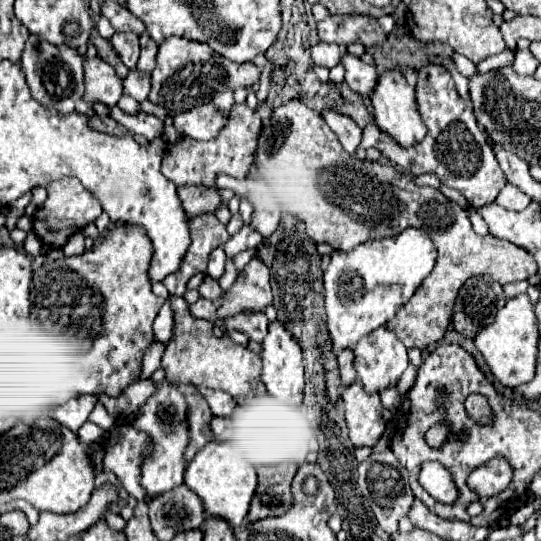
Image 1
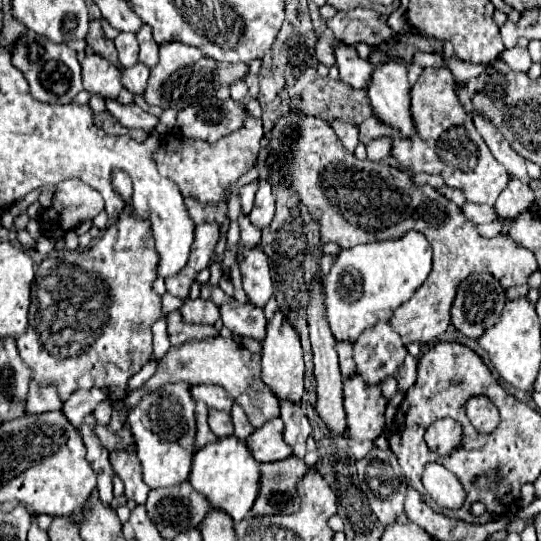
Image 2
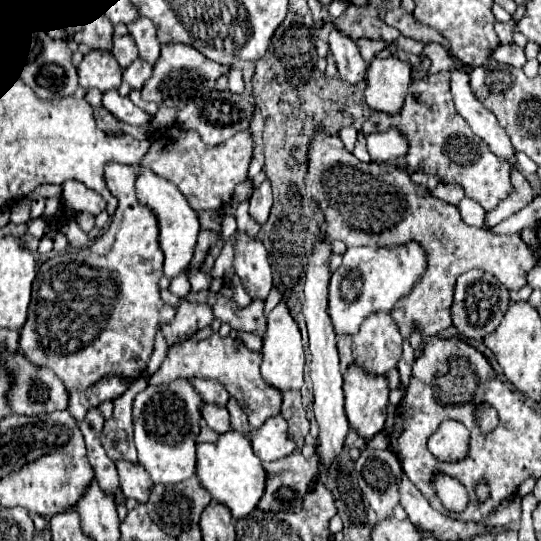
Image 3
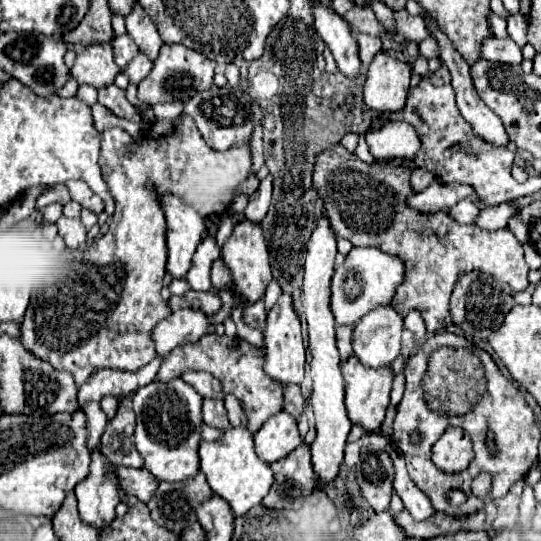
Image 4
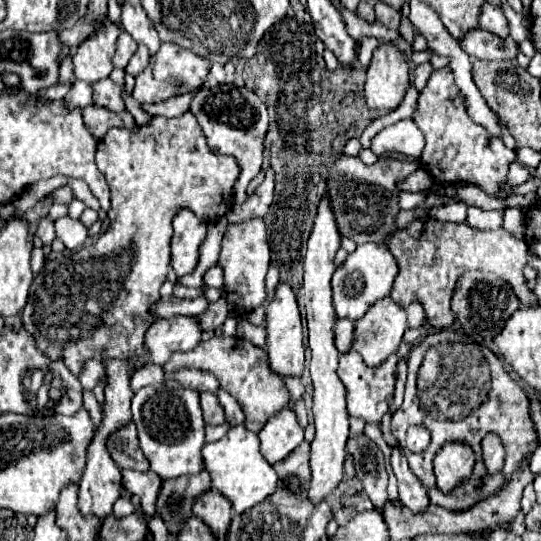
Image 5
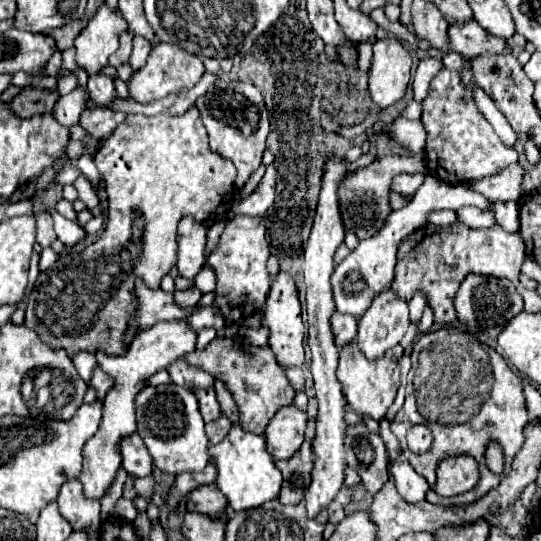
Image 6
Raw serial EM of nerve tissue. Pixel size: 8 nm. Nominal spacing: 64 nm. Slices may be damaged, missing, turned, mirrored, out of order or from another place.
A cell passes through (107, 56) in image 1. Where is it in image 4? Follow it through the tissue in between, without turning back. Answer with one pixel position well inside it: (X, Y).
(97, 28)

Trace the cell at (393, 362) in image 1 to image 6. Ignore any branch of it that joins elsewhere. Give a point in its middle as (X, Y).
(385, 324)

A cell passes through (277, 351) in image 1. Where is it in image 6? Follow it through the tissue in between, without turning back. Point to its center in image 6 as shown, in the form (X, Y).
(283, 312)

